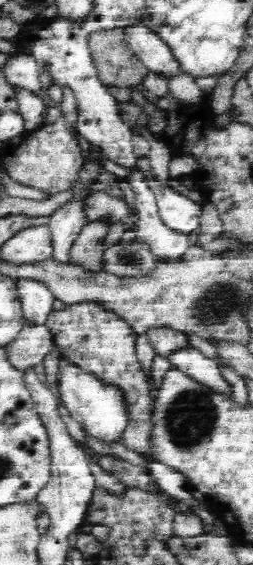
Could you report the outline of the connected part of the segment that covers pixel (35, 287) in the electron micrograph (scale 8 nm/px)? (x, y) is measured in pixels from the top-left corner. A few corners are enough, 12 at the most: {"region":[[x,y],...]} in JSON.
{"region":[[18,279],[24,318],[45,325],[54,297],[44,283]]}

